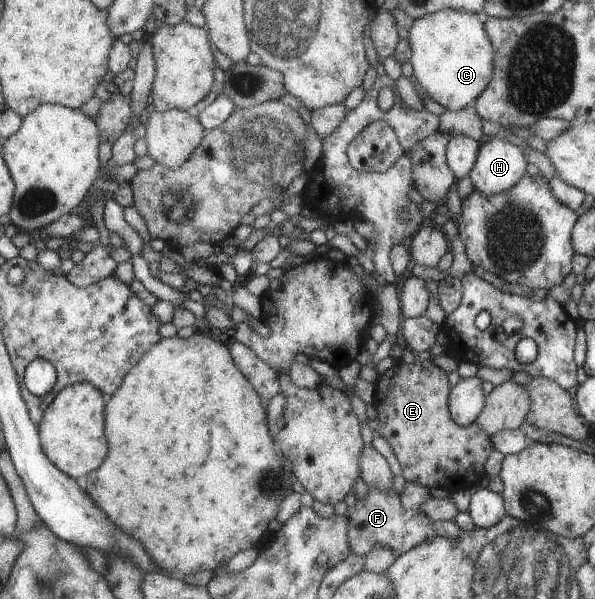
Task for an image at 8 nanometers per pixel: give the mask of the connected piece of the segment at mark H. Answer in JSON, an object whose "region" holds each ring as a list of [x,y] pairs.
{"region":[[[495,135],[480,141],[475,164],[467,175],[474,190],[489,196],[522,179],[527,164],[523,149]]]}

